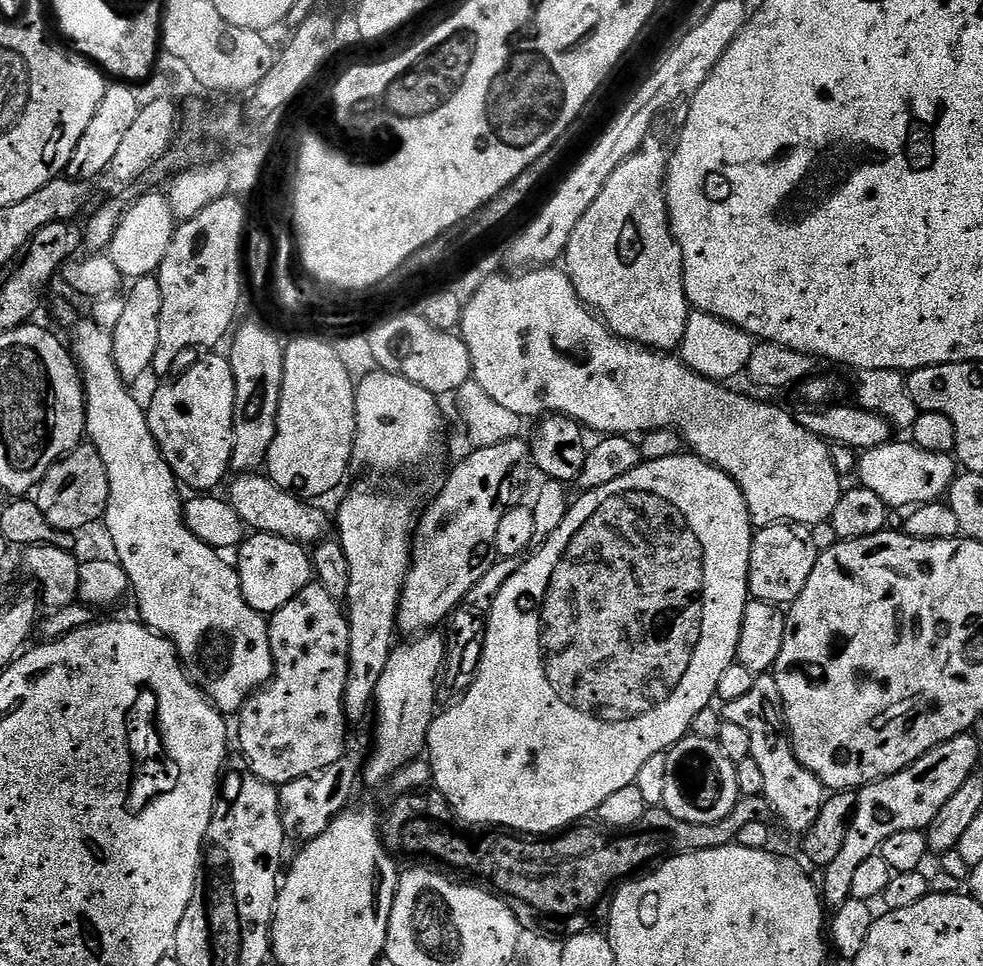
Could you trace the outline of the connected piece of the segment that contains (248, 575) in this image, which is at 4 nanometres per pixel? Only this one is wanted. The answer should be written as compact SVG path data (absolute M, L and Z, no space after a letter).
M252 532L245 535L240 547L235 549L234 556L234 567L240 579L242 598L246 598L246 602L256 612L276 612L314 580L309 549L303 544L278 538L274 534Z

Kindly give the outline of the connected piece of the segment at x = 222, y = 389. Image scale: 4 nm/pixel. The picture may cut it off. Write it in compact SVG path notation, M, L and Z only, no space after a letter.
M204 354L197 364L192 364L177 380L169 384L161 383L154 394L154 402L147 410L150 434L160 448L162 458L176 475L177 481L196 494L208 494L220 483L225 483L224 475L229 475L232 463L232 439L234 438L234 374L223 355Z

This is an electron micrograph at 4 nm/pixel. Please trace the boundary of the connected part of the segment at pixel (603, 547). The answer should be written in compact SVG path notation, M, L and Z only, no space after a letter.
M687 455L645 459L634 470L622 474L622 478L614 478L607 486L587 489L577 500L575 497L566 518L562 518L562 526L558 526L558 530L539 545L540 549L537 547L521 563L502 590L498 590L482 637L484 652L476 679L458 702L445 707L433 719L426 745L435 791L442 793L465 824L495 824L497 828L511 828L517 834L533 836L547 836L567 829L583 821L580 820L583 816L599 813L602 802L606 802L610 794L634 784L643 764L689 735L694 718L716 700L718 678L722 678L726 666L737 663L742 614L750 599L748 571L754 525L740 487L722 469L700 456Z

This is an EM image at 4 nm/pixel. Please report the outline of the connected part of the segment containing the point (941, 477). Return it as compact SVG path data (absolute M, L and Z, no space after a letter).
M889 442L861 452L858 456L859 487L874 490L892 510L911 510L922 504L937 503L951 488L958 475L958 464L949 454L934 454L916 444Z

